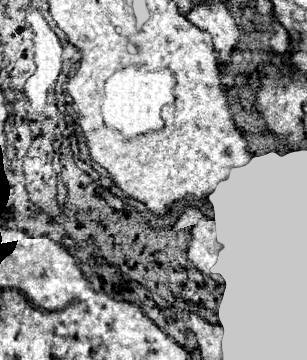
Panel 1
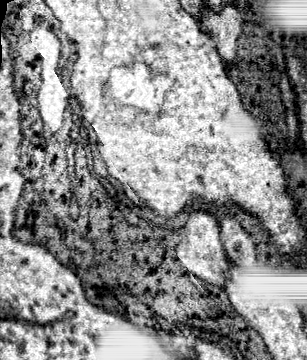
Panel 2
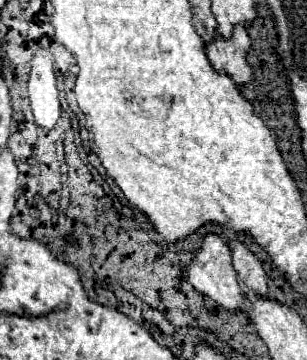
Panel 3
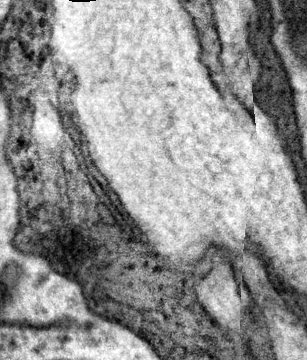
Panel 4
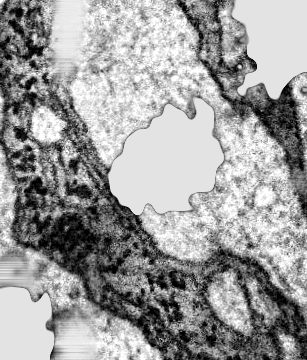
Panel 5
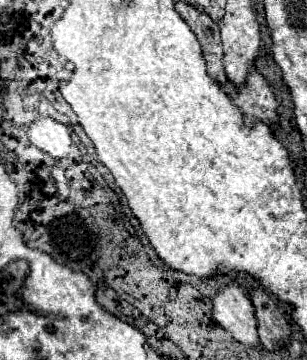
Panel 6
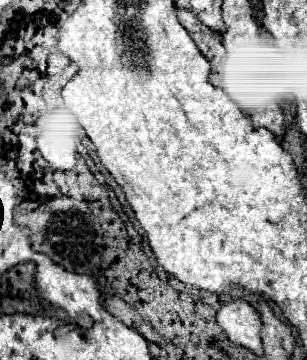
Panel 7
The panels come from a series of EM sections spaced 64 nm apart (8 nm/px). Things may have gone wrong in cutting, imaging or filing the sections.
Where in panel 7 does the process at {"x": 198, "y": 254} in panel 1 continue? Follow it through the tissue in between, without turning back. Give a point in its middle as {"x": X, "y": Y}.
{"x": 240, "y": 321}

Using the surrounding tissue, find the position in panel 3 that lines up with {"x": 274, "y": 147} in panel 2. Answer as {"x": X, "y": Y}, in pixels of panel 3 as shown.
{"x": 281, "y": 157}

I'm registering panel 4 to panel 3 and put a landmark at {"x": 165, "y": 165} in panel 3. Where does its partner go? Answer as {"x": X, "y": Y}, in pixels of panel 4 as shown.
{"x": 166, "y": 176}

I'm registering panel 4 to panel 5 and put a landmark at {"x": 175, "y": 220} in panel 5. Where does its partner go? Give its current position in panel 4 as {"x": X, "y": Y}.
{"x": 176, "y": 231}

